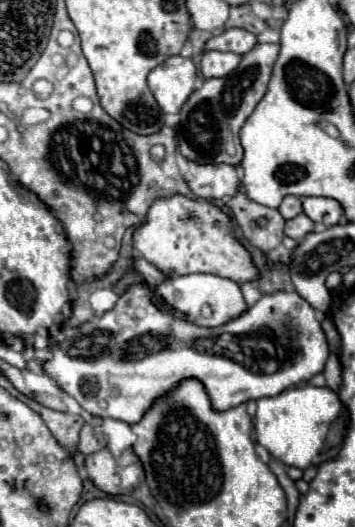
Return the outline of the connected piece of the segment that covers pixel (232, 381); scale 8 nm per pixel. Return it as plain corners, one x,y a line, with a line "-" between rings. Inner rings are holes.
143,284
129,286
117,300
117,304
103,316
93,318
81,326
81,334
65,338
53,346
53,358
43,362
43,370
51,376
59,388
73,396
81,408
93,416
115,418
127,424
135,424
151,408
153,400
167,394
185,378
199,378
213,402
215,410
229,410
247,400
259,400
265,396
277,396
285,388
307,382
311,376
323,372
329,358
329,344
317,322
313,308
297,292
273,292
265,294
253,308
239,318
219,328
201,328
191,322
173,318
167,310
161,310
151,300
151,292

